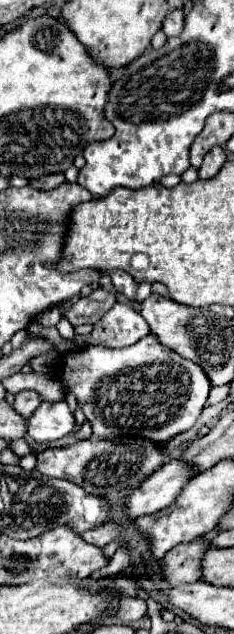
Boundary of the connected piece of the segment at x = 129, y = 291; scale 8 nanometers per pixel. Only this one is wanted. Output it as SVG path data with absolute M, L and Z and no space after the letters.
M113 269L113 271L107 271L107 275L111 277L111 281L113 281L113 285L115 285L115 289L119 291L119 293L123 293L127 299L135 299L135 295L137 295L137 287L139 285L135 285L137 281L127 273L127 271L119 271L119 269Z

